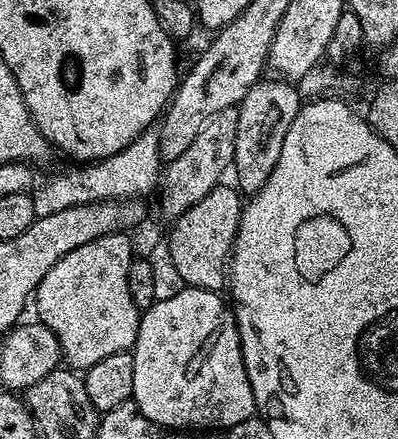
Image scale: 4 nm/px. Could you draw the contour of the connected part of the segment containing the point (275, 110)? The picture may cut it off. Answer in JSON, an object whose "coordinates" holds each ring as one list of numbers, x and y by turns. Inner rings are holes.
{"coordinates":[[265,76,255,83,243,96,238,110,238,127,235,135,235,152,232,169,237,170,235,186,242,195,256,194,263,184,267,184,267,176,279,164,279,152,283,152,283,140,287,140,287,132,301,111,303,97,296,90,292,81,280,76]]}

